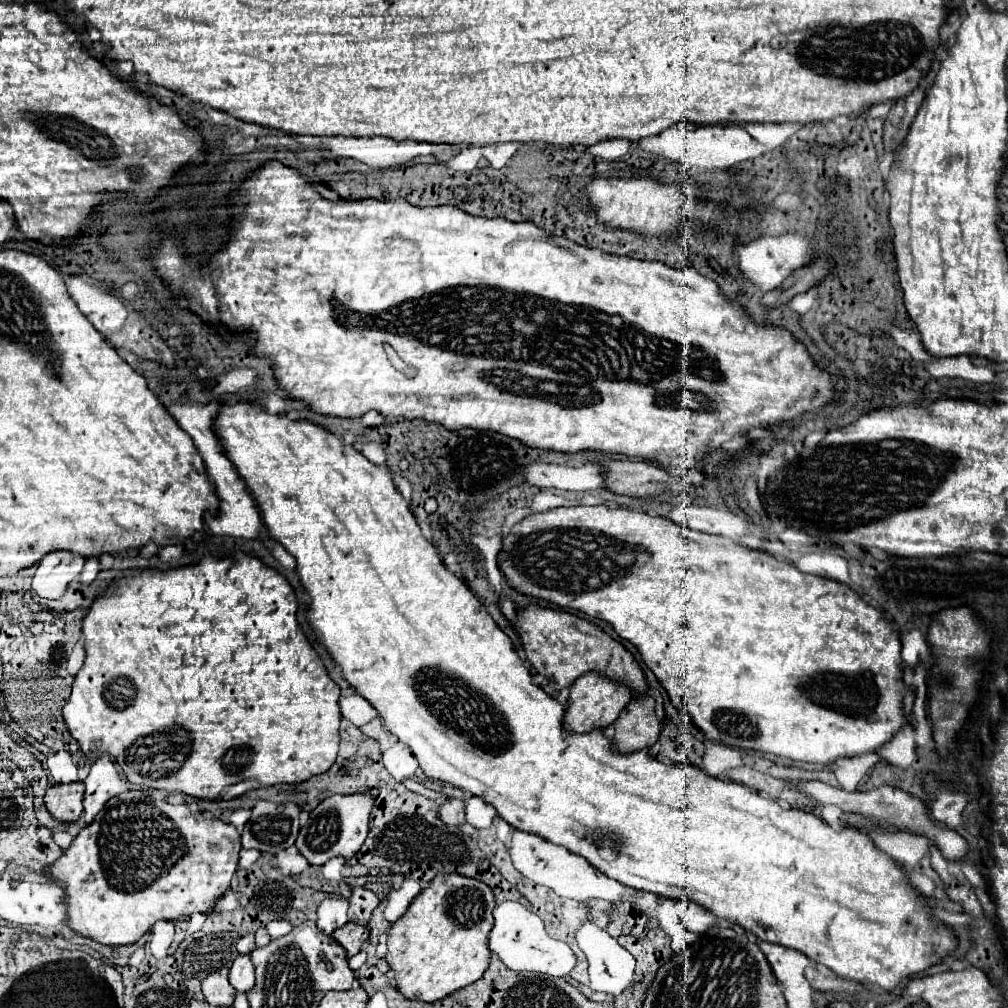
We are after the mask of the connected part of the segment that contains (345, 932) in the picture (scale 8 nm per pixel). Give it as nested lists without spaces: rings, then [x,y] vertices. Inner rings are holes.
[[[348,922],[346,926],[334,930],[334,934],[332,934],[332,938],[346,948],[348,956],[358,954],[360,948],[362,948],[362,942],[368,936],[370,936],[370,930],[366,926],[362,926],[362,924],[354,924],[354,922]]]

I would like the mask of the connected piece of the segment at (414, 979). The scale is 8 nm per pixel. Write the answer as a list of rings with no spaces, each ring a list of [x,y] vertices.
[[[438,874],[432,878],[428,888],[424,888],[408,906],[404,916],[394,922],[394,928],[388,932],[388,954],[384,956],[390,968],[396,972],[398,990],[410,1000],[436,1002],[454,990],[460,990],[486,972],[490,964],[490,948],[488,948],[488,932],[492,930],[494,918],[494,892],[476,878],[466,878],[462,874]]]

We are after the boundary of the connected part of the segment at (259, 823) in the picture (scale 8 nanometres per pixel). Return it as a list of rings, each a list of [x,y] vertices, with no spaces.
[[[258,800],[252,808],[252,818],[242,830],[242,846],[268,854],[286,850],[298,836],[298,814],[300,806],[294,802],[276,806],[268,800]]]

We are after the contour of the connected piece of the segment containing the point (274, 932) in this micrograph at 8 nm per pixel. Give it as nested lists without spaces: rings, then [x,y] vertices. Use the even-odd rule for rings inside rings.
[[[276,920],[276,922],[270,922],[270,924],[266,926],[266,930],[268,930],[268,934],[270,934],[272,938],[282,938],[282,936],[286,936],[286,934],[292,932],[292,926],[290,926],[290,922]]]

